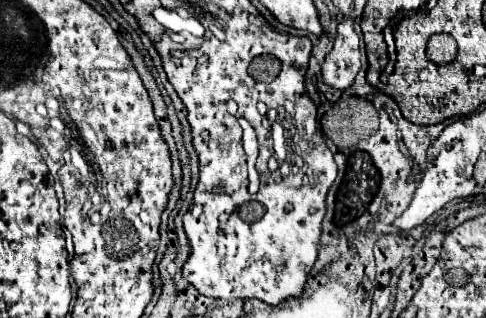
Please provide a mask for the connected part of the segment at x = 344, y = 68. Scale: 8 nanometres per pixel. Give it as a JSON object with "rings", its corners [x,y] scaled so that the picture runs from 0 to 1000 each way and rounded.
{"rings":[[[691,94],[687,145],[663,201],[663,252],[667,264],[712,283],[724,270],[737,220],[741,220],[741,145],[737,107],[728,94]]]}

